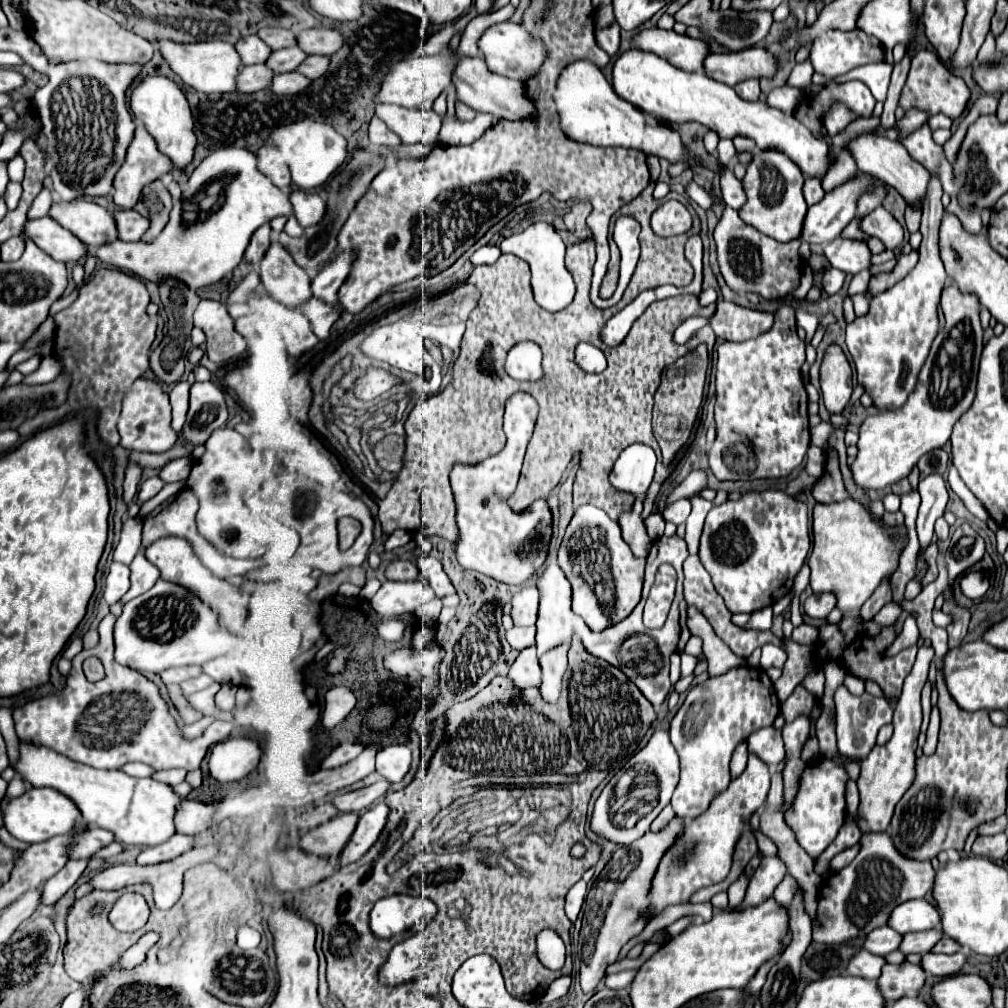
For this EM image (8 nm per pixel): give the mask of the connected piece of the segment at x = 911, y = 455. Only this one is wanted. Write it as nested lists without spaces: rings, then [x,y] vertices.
[[[952,281],[942,293],[940,307],[944,313],[944,329],[934,339],[930,355],[918,373],[918,383],[906,403],[896,411],[870,415],[860,425],[858,455],[850,465],[850,473],[854,485],[864,491],[884,489],[908,477],[924,453],[942,447],[950,439],[954,423],[974,401],[978,361],[982,353],[978,299],[962,295]]]

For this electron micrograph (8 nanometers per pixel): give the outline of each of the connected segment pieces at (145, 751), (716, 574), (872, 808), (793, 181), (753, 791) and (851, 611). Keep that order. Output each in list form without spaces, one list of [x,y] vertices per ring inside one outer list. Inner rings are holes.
[[[106,615],[98,627],[100,643],[94,649],[80,651],[72,659],[72,671],[66,677],[66,685],[62,689],[56,689],[48,697],[28,701],[26,705],[14,709],[16,735],[96,769],[120,769],[130,761],[140,761],[154,769],[198,769],[206,749],[218,741],[228,739],[234,725],[230,721],[214,721],[202,737],[192,741],[182,739],[178,725],[170,717],[166,701],[158,695],[156,685],[138,671],[116,663],[112,639],[114,619],[114,615]],[[88,657],[98,657],[102,661],[106,669],[106,677],[102,681],[90,683],[84,677],[82,663]]]
[[[768,489],[742,493],[740,499],[710,509],[700,539],[700,561],[732,613],[754,613],[792,591],[792,581],[804,565],[808,549],[806,503],[784,491]]]
[[[920,647],[916,663],[910,671],[910,675],[904,681],[902,695],[894,707],[894,735],[886,745],[876,745],[870,755],[862,761],[862,771],[858,779],[860,789],[860,819],[858,825],[862,833],[866,831],[886,831],[894,813],[894,805],[900,801],[900,797],[906,793],[910,783],[914,781],[914,763],[916,763],[916,739],[920,733],[922,723],[922,707],[920,707],[920,691],[926,683],[928,667],[934,659],[934,647]]]
[[[772,151],[756,153],[754,161],[746,169],[746,177],[742,179],[744,191],[748,195],[748,203],[740,209],[742,221],[780,243],[800,239],[804,217],[808,211],[808,205],[802,197],[802,183],[802,173],[784,155]]]
[[[750,753],[748,767],[744,769],[744,773],[738,779],[734,779],[722,795],[714,797],[706,813],[702,813],[700,817],[692,819],[686,825],[682,839],[678,839],[678,843],[674,843],[674,847],[662,857],[662,863],[654,877],[654,887],[650,891],[650,903],[654,907],[654,915],[660,913],[666,905],[688,901],[696,889],[720,883],[728,875],[732,865],[734,845],[746,827],[744,821],[760,805],[764,805],[768,789],[770,789],[768,765],[760,757]]]
[[[844,499],[830,505],[816,503],[811,531],[814,531],[814,547],[808,557],[808,566],[812,591],[834,593],[836,607],[842,611],[842,621],[856,619],[860,607],[874,589],[898,569],[898,557],[908,543],[906,525],[890,527],[882,519],[874,521],[860,503]]]

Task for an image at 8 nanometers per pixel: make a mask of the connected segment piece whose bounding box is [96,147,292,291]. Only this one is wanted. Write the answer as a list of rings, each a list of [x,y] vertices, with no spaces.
[[[222,147],[210,155],[218,155],[214,165],[198,165],[194,171],[204,175],[210,173],[210,179],[216,175],[216,197],[210,197],[202,187],[202,183],[208,181],[198,181],[200,185],[196,185],[192,193],[184,189],[180,205],[172,209],[168,225],[154,243],[104,243],[96,249],[96,257],[116,269],[134,273],[136,277],[144,277],[154,283],[164,277],[182,279],[188,287],[194,287],[194,291],[226,277],[242,261],[246,243],[250,241],[254,229],[278,215],[290,215],[292,211],[286,193],[274,187],[258,169],[258,157],[252,151]]]

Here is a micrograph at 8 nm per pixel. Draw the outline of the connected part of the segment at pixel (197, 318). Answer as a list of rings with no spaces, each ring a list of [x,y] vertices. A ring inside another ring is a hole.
[[[202,299],[194,312],[193,324],[206,333],[206,355],[212,363],[224,365],[246,353],[246,339],[234,331],[234,321],[226,305]]]

